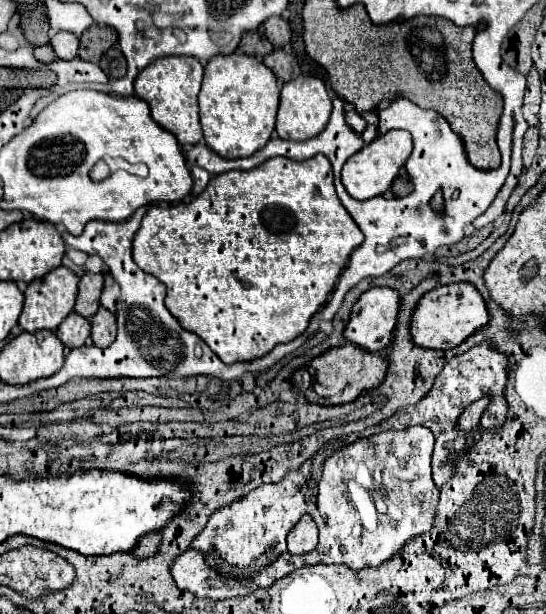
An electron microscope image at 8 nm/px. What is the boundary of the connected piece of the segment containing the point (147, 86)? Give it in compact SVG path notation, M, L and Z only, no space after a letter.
M160 57L134 81L136 97L144 99L150 105L152 119L170 131L180 145L194 145L202 139L202 129L198 121L198 91L202 83L204 67L194 57Z

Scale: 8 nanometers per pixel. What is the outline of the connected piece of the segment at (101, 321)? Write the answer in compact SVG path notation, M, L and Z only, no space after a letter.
M100 307L92 319L92 341L96 347L108 347L116 339L116 317L106 307Z

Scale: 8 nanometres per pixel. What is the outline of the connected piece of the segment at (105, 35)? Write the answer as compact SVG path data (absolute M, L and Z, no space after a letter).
M92 25L92 27L86 29L86 33L82 33L82 37L80 37L80 51L78 51L78 55L80 55L84 61L94 61L94 63L98 63L100 57L102 57L110 47L116 45L116 41L118 41L116 29L106 27L106 25Z

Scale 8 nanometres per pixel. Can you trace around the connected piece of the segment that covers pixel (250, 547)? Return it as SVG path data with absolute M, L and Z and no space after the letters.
M306 461L306 469L290 469L282 481L266 483L250 491L246 497L218 509L210 515L206 527L192 539L192 549L198 549L206 557L214 553L224 565L236 567L244 575L256 575L258 569L274 563L286 553L286 535L308 513L306 495L310 489L312 467Z

